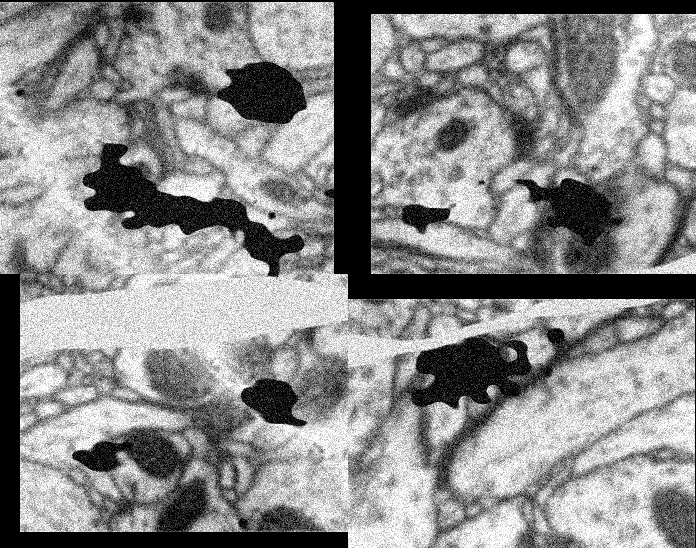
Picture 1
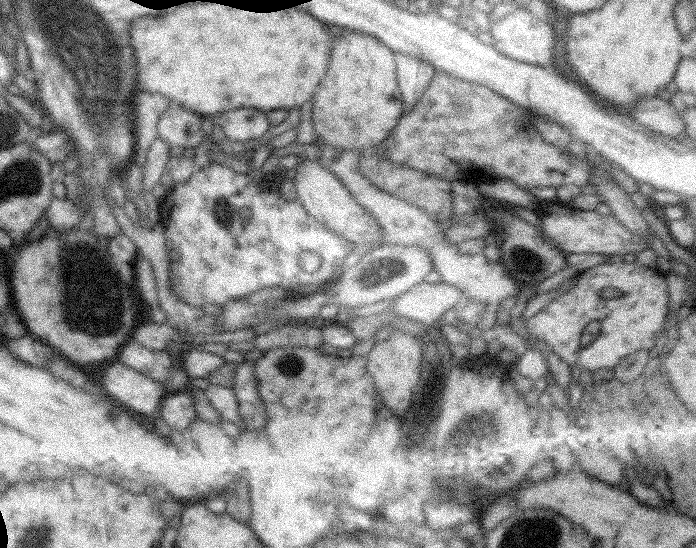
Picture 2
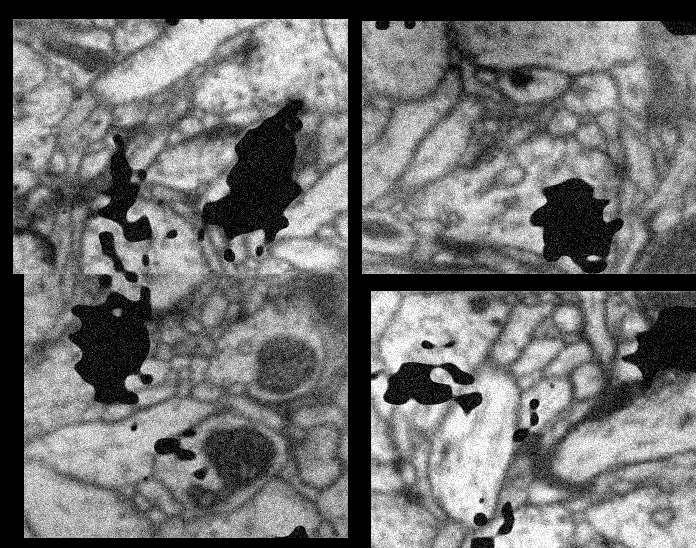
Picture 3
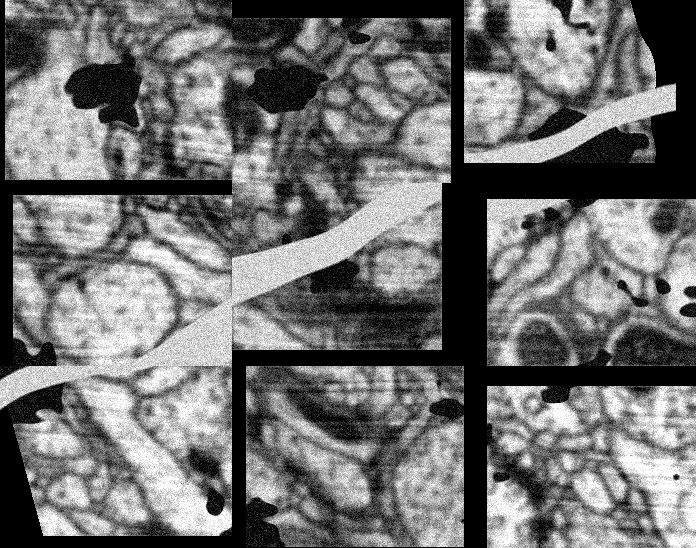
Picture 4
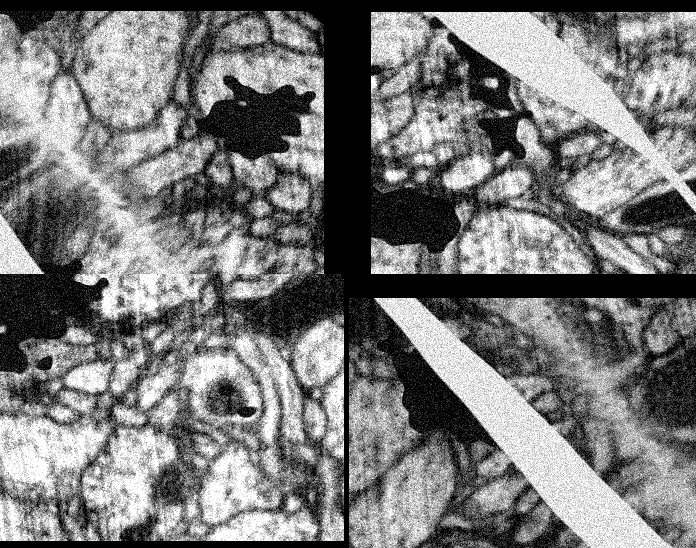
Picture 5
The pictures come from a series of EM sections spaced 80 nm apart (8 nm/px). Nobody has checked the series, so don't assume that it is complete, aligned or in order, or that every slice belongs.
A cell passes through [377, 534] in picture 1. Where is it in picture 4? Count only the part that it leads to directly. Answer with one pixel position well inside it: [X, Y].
[477, 106]

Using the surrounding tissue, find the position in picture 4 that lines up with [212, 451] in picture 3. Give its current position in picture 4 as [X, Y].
[648, 391]

